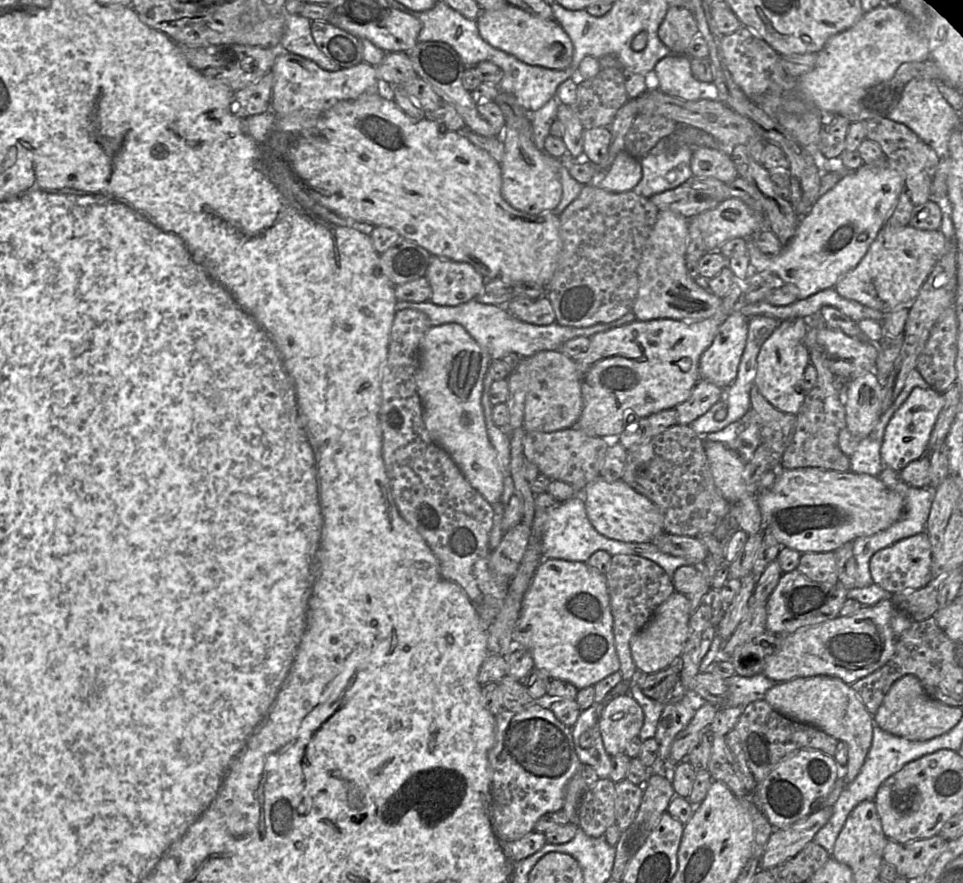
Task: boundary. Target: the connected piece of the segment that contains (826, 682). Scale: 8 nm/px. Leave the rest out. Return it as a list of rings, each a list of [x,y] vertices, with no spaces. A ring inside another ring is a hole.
[[[831,676],[796,678],[790,681],[778,683],[772,687],[767,691],[764,700],[781,714],[800,723],[819,728],[830,736],[836,738],[838,741],[846,743],[848,749],[848,761],[845,767],[841,768],[842,772],[844,772],[844,781],[848,785],[856,778],[864,765],[867,754],[872,745],[873,728],[875,723],[873,715],[866,709],[851,685],[845,683],[840,678]]]

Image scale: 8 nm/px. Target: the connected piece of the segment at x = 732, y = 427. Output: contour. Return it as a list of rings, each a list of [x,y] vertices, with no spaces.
[[[751,408],[742,418],[729,424],[724,429],[705,435],[708,441],[717,441],[726,445],[739,454],[747,464],[751,461],[758,446],[760,438],[760,418]]]

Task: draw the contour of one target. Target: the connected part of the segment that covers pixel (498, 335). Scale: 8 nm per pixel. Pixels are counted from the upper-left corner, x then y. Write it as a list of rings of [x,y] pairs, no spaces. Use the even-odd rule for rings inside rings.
[[[470,300],[457,306],[440,306],[431,301],[398,301],[396,303],[396,312],[407,308],[423,312],[430,320],[431,326],[448,323],[460,324],[471,335],[471,337],[486,352],[488,352],[492,360],[501,360],[504,356],[512,352],[518,354],[521,358],[528,358],[540,351],[560,350],[563,343],[575,337],[591,337],[598,332],[607,331],[637,320],[633,311],[630,311],[620,319],[613,322],[577,328],[572,326],[562,326],[556,321],[550,325],[531,324],[512,315],[505,306],[486,304],[479,300]]]

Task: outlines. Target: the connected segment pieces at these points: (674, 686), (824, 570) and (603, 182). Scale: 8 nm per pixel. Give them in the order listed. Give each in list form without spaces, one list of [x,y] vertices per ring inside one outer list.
[[[677,660],[669,667],[649,674],[639,685],[642,692],[649,698],[669,703],[674,696],[682,695],[687,692],[679,682],[681,660]]]
[[[832,551],[802,553],[797,570],[815,582],[831,585],[838,582],[837,559]]]
[[[626,150],[613,161],[611,167],[595,181],[595,184],[607,191],[622,193],[635,188],[642,178],[640,159]]]

